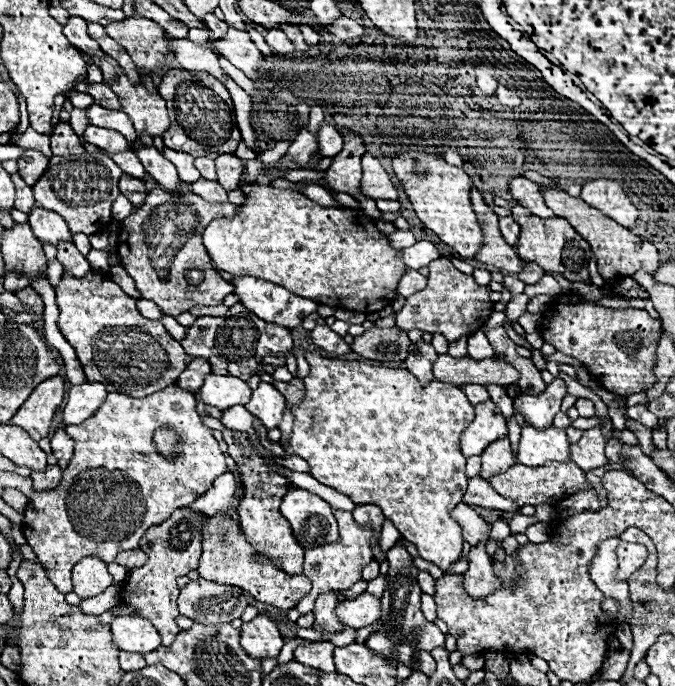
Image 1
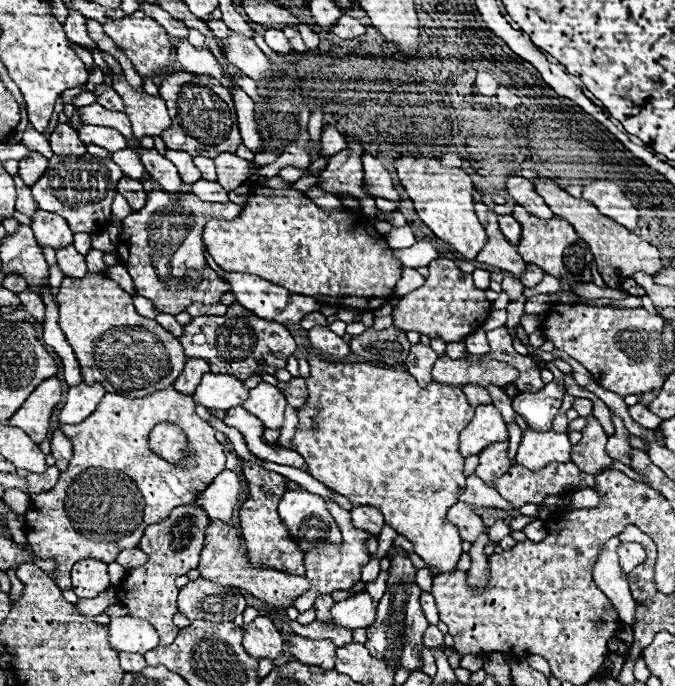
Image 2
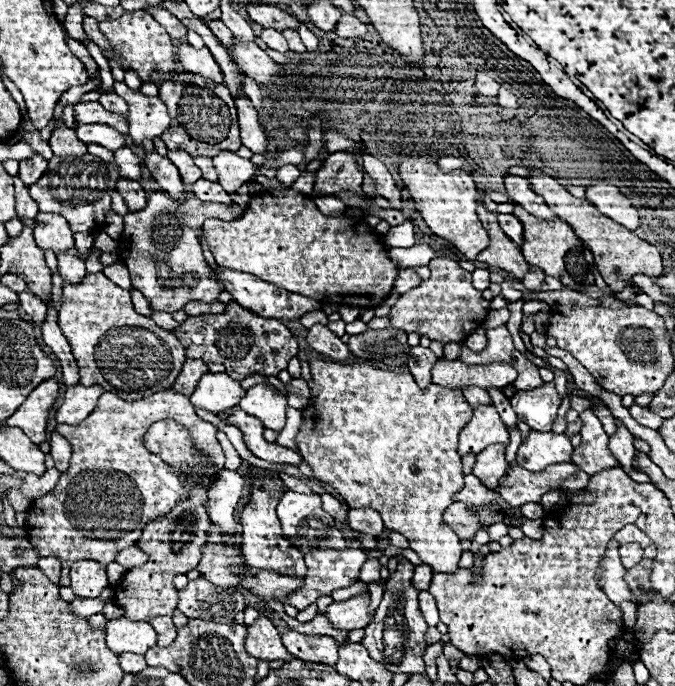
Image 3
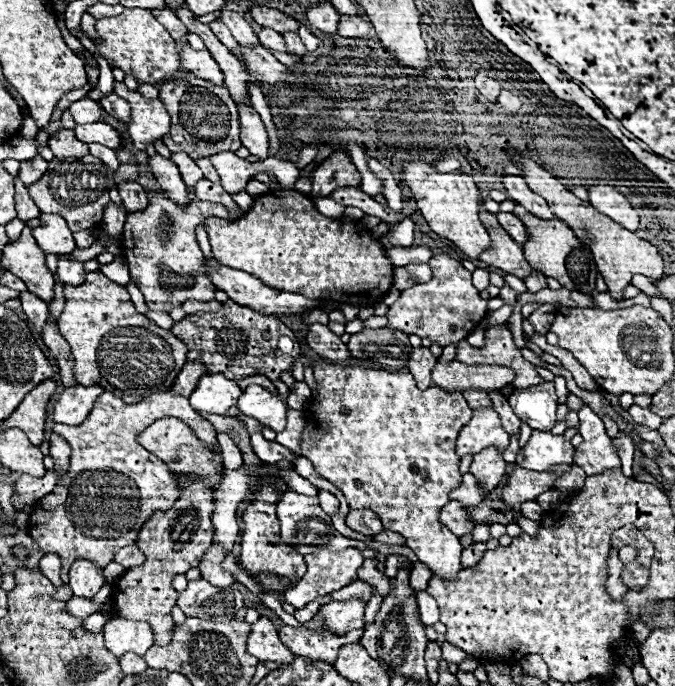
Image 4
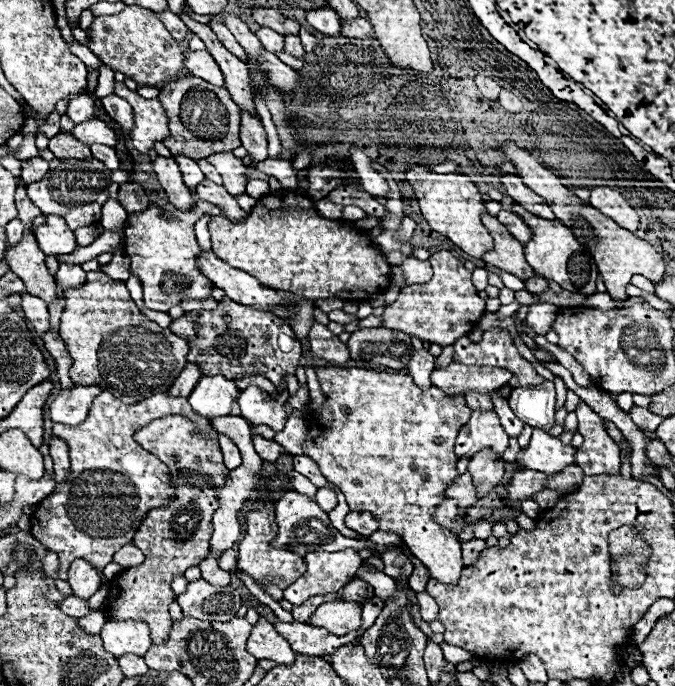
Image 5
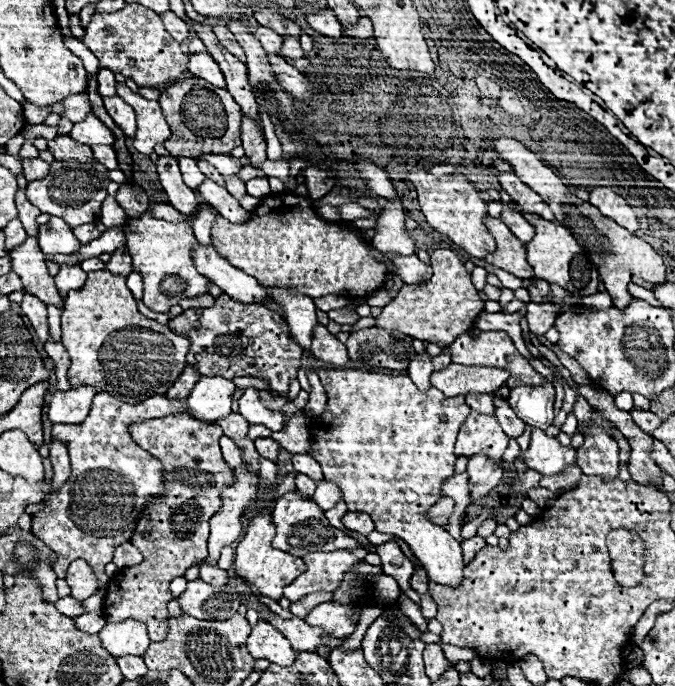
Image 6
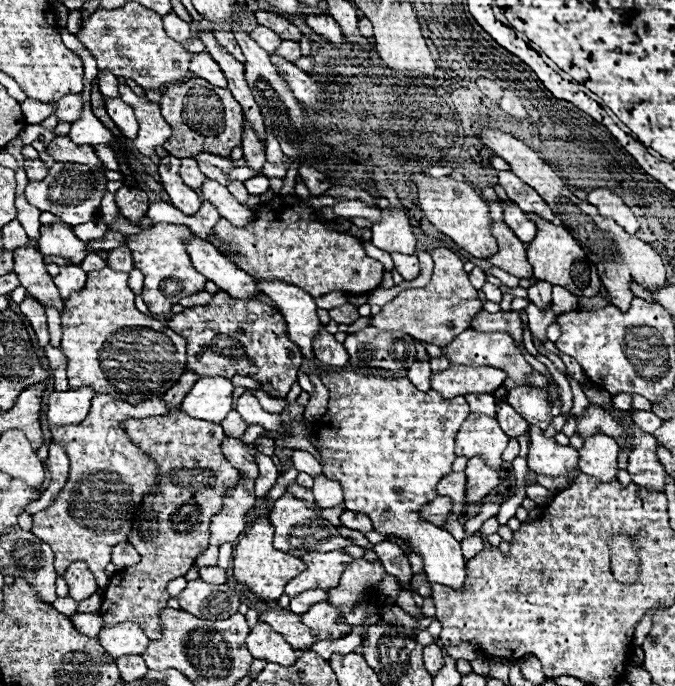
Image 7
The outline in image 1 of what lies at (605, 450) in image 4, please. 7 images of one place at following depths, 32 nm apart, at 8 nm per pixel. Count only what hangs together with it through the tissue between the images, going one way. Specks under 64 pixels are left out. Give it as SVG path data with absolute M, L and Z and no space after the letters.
M600 426L588 428L584 430L582 438L570 446L570 460L576 462L584 472L602 468L608 464L604 446L606 446L606 440L602 436L602 428Z

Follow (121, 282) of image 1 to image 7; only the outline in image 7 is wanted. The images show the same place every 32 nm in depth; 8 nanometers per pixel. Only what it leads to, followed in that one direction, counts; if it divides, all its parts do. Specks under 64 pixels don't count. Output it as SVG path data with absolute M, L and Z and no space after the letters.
M122 244L122 246L116 246L108 252L108 258L106 258L106 264L114 270L120 270L120 272L130 272L134 268L134 258L132 258L132 250Z

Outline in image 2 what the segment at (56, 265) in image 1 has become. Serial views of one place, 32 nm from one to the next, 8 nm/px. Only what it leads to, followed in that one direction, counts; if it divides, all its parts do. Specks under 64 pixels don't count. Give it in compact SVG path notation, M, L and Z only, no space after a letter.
M52 266L52 268L50 268L50 288L52 288L54 300L58 300L58 292L60 292L62 280L64 280L64 276L62 276L60 268L58 268L58 266Z

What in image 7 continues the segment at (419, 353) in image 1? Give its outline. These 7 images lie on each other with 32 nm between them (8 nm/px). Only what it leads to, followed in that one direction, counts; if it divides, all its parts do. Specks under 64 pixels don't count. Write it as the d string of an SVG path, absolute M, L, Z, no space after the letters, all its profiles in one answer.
M416 360L416 362L412 362L410 368L406 370L406 378L408 378L416 388L420 388L422 392L428 392L428 390L430 390L430 374L432 374L432 370L430 370L428 360L424 360L424 362Z

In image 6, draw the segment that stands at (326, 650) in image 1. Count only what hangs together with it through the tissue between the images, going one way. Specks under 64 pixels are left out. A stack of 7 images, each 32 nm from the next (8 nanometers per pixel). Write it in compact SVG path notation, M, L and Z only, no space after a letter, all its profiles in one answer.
M272 612L270 618L266 618L266 622L270 622L278 632L282 632L284 638L298 652L316 652L316 648L320 644L336 646L336 644L342 642L342 638L324 636L324 630L320 630L320 628L308 628L308 624L304 624L304 620L298 618L298 616L284 620L284 618L280 618L278 614Z

